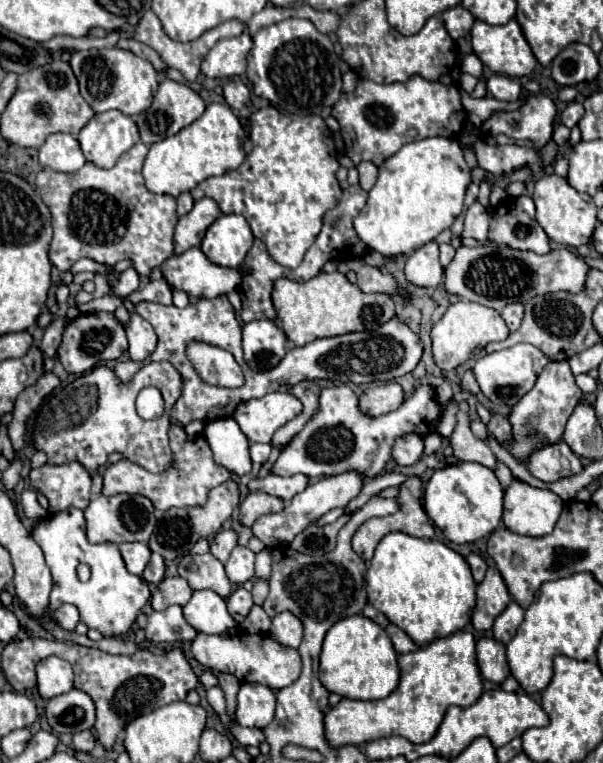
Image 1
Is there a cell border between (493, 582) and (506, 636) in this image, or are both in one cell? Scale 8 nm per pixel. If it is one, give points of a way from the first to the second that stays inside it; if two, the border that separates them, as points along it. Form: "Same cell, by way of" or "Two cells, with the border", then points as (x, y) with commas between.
Two cells, with the border (491, 632), (493, 629), (494, 622), (496, 621), (496, 618), (506, 609), (506, 606), (508, 606), (508, 604), (510, 604), (510, 602), (513, 601)

